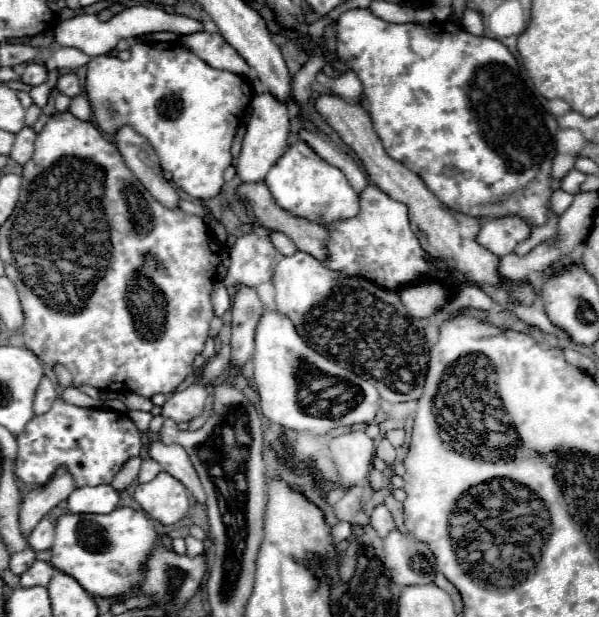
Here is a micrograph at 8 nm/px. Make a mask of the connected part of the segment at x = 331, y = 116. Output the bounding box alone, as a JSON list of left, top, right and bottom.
[315,93,507,287]

